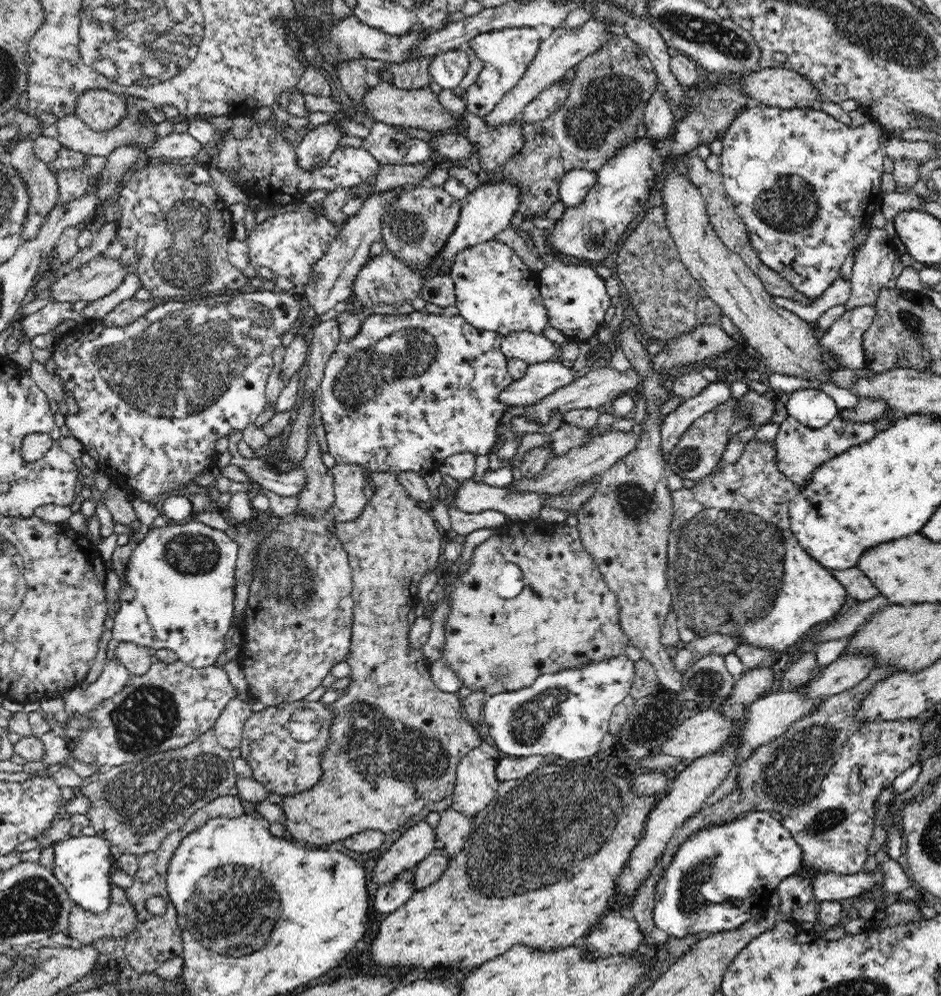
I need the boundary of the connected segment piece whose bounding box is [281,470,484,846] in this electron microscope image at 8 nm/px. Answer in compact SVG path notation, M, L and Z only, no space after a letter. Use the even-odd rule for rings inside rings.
M368 470L370 485L376 488L376 494L365 504L365 508L360 512L358 518L340 522L334 529L336 538L342 543L342 549L347 552L349 565L352 567L352 598L354 599L354 624L352 624L352 646L350 646L347 658L348 664L352 666L352 684L345 688L345 693L340 699L329 704L333 714L332 726L330 727L330 738L328 739L328 748L324 750L321 756L321 765L323 775L321 779L310 789L297 795L284 797L284 804L281 809L287 814L287 823L285 824L285 834L296 840L298 843L309 846L330 844L342 841L345 838L358 834L364 830L379 830L380 832L390 832L402 826L408 820L412 819L414 814L420 814L425 806L446 798L453 794L456 784L456 769L458 763L468 755L473 749L476 749L484 741L480 738L476 728L468 719L462 717L462 706L459 704L462 693L448 693L440 691L434 682L430 682L429 664L424 661L422 651L414 651L409 646L408 614L415 609L420 602L418 597L418 584L426 572L436 570L438 559L442 558L442 536L436 529L436 520L432 511L422 509L418 500L409 495L403 484L397 479L396 473L378 472Z

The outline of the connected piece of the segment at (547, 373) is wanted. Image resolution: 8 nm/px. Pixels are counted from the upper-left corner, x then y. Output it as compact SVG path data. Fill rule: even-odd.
M548 361L528 365L524 376L507 386L500 394L502 402L508 407L534 405L558 388L573 383L576 370L562 362Z

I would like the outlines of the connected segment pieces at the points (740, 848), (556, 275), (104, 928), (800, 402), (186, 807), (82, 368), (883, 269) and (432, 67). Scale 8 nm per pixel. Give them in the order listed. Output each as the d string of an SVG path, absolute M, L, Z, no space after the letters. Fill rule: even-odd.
M754 810L749 811L740 816L736 816L734 820L730 822L722 822L722 824L708 824L700 830L694 830L688 834L688 838L678 846L678 850L674 852L674 858L668 862L666 868L662 868L662 874L658 876L658 882L654 886L654 910L652 918L654 926L666 932L667 936L674 936L675 938L686 938L687 936L693 936L695 939L698 935L713 935L740 928L745 922L748 922L751 918L760 915L764 910L770 907L770 897L774 892L778 884L784 877L794 874L800 868L802 868L802 849L798 847L798 843L790 836L790 831L786 830L781 824L778 818L772 817L769 811L766 810Z
M546 255L546 267L538 272L538 290L548 311L549 324L557 328L572 342L585 343L603 328L604 316L610 308L612 297L605 281L592 267L564 264L559 257Z
M115 886L112 890L110 906L100 914L92 914L88 910L74 904L69 916L68 934L84 945L97 944L104 939L127 940L130 933L135 931L138 911L128 898L128 889Z
M798 389L790 393L786 404L788 416L811 429L819 429L839 413L834 400L819 389Z
M213 726L187 746L158 752L146 759L127 762L120 766L101 769L93 778L77 788L77 794L85 794L91 802L87 817L97 835L118 846L121 852L146 854L156 852L168 834L180 830L186 821L208 802L230 795L238 796L237 774L233 767L234 759L230 749L224 749L216 738Z
M276 290L253 291L236 293L236 296L214 296L202 300L202 296L194 296L188 302L167 301L167 303L152 307L144 316L135 320L130 326L108 327L102 325L102 317L90 315L83 322L78 323L66 335L59 338L53 350L53 361L55 362L55 374L65 380L65 386L80 407L78 414L66 416L65 424L71 430L73 436L83 444L85 452L90 454L97 462L97 466L106 473L112 474L128 486L132 486L135 493L142 497L142 501L156 506L160 498L166 498L175 490L185 490L186 496L200 494L200 486L197 483L199 474L206 469L216 466L219 453L215 450L216 440L222 436L228 437L233 430L243 431L247 426L256 422L256 418L266 410L265 388L268 377L273 371L274 361L272 353L277 346L282 345L281 340L294 327L298 316L306 310L301 302L289 293Z
M871 227L867 237L855 256L855 264L850 278L851 293L842 304L845 311L851 311L855 308L874 305L877 303L881 288L886 286L888 280L893 278L894 263L899 258L898 252L892 245L892 240L884 229Z
M458 48L434 57L427 69L432 81L439 84L443 89L452 90L466 76L469 66L468 62L466 50Z

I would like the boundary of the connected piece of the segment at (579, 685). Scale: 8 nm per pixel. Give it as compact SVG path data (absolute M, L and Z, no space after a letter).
M626 655L610 660L593 662L582 670L564 670L558 674L544 674L532 686L517 691L504 691L486 698L482 710L482 723L488 728L488 736L494 740L495 747L508 757L526 758L542 755L542 764L554 765L557 762L574 764L584 762L588 756L600 751L604 735L609 732L608 725L614 706L630 694L635 680L634 661Z

